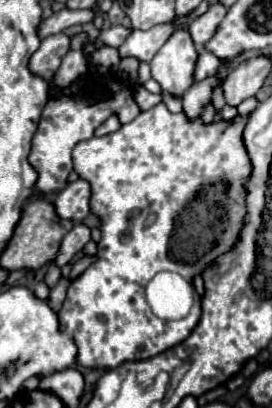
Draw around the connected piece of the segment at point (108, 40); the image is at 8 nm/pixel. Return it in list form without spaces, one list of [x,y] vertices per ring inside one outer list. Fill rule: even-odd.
[[[112,25],[110,29],[102,29],[98,39],[96,39],[96,47],[98,45],[110,45],[110,47],[120,47],[126,41],[126,35],[130,35],[132,29],[124,27],[124,25]]]

